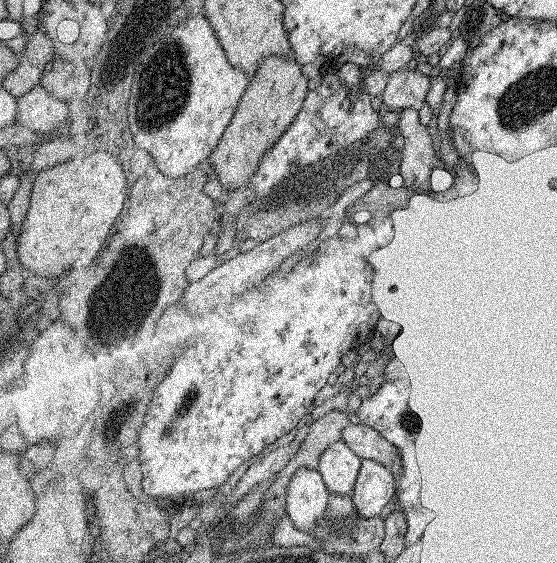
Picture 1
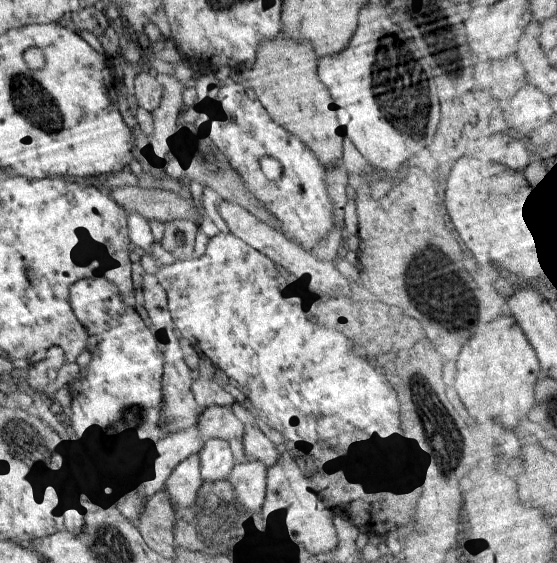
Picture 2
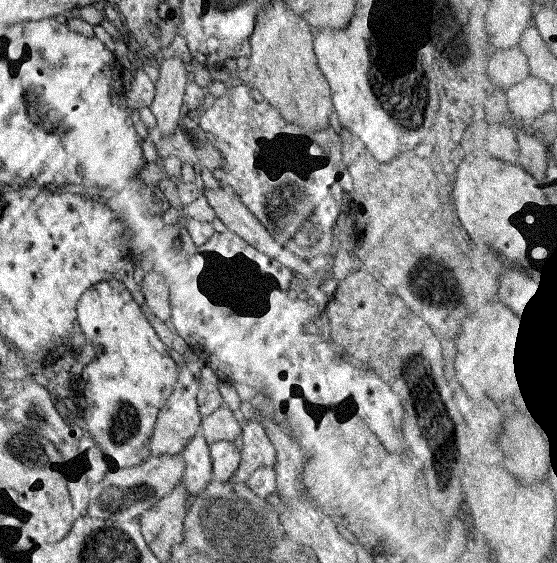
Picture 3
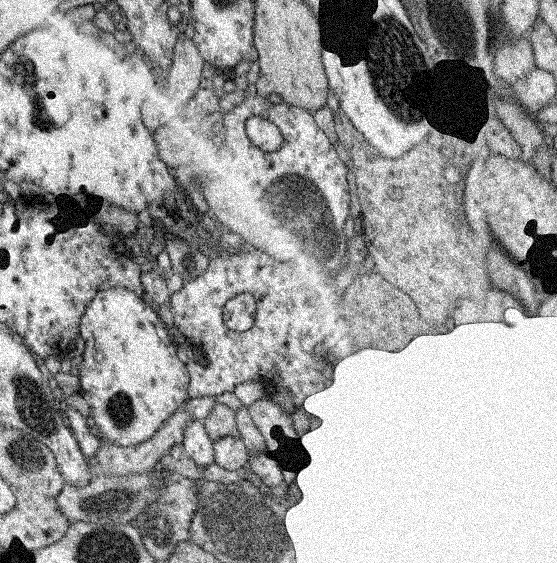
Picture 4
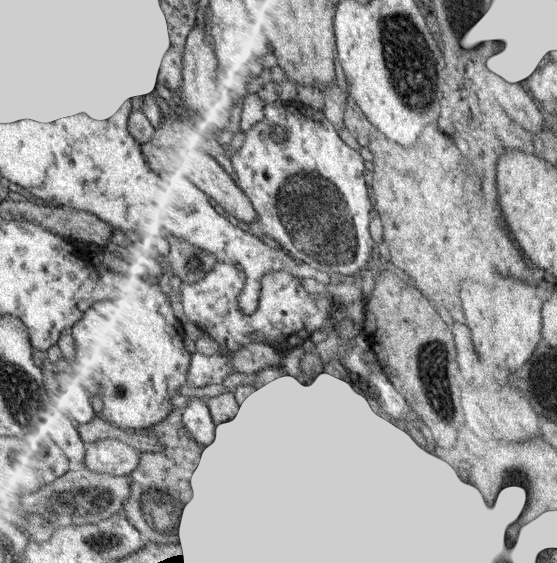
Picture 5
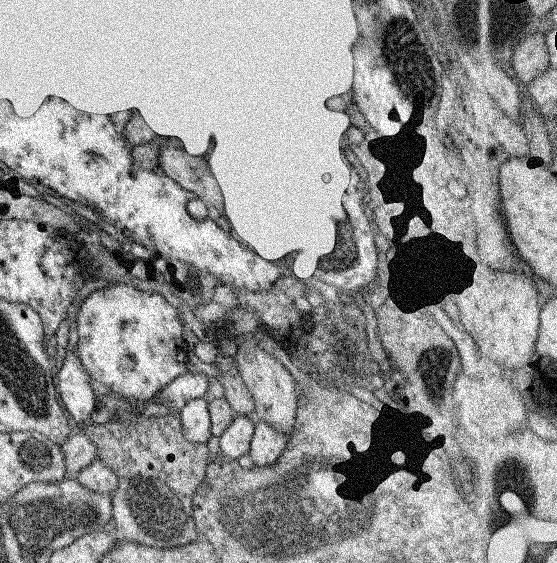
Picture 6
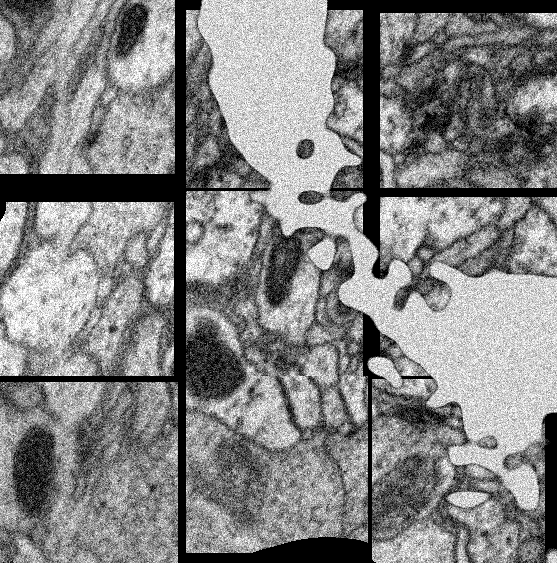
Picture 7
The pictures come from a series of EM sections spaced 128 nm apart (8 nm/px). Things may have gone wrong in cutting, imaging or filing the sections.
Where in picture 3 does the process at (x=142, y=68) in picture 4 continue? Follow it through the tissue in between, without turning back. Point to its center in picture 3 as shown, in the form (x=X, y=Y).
(x=143, y=92)

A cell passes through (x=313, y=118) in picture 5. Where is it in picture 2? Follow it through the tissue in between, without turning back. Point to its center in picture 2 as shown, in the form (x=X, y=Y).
(x=299, y=200)

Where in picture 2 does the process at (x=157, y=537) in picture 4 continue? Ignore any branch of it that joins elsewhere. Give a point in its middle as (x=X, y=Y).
(x=157, y=524)

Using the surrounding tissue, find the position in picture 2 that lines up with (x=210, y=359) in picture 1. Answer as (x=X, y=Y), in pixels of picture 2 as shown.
(x=339, y=357)

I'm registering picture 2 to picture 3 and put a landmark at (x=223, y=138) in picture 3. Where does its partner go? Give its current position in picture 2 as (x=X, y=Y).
(x=227, y=143)

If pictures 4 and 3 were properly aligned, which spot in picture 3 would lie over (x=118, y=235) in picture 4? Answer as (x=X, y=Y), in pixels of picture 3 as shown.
(x=119, y=235)

